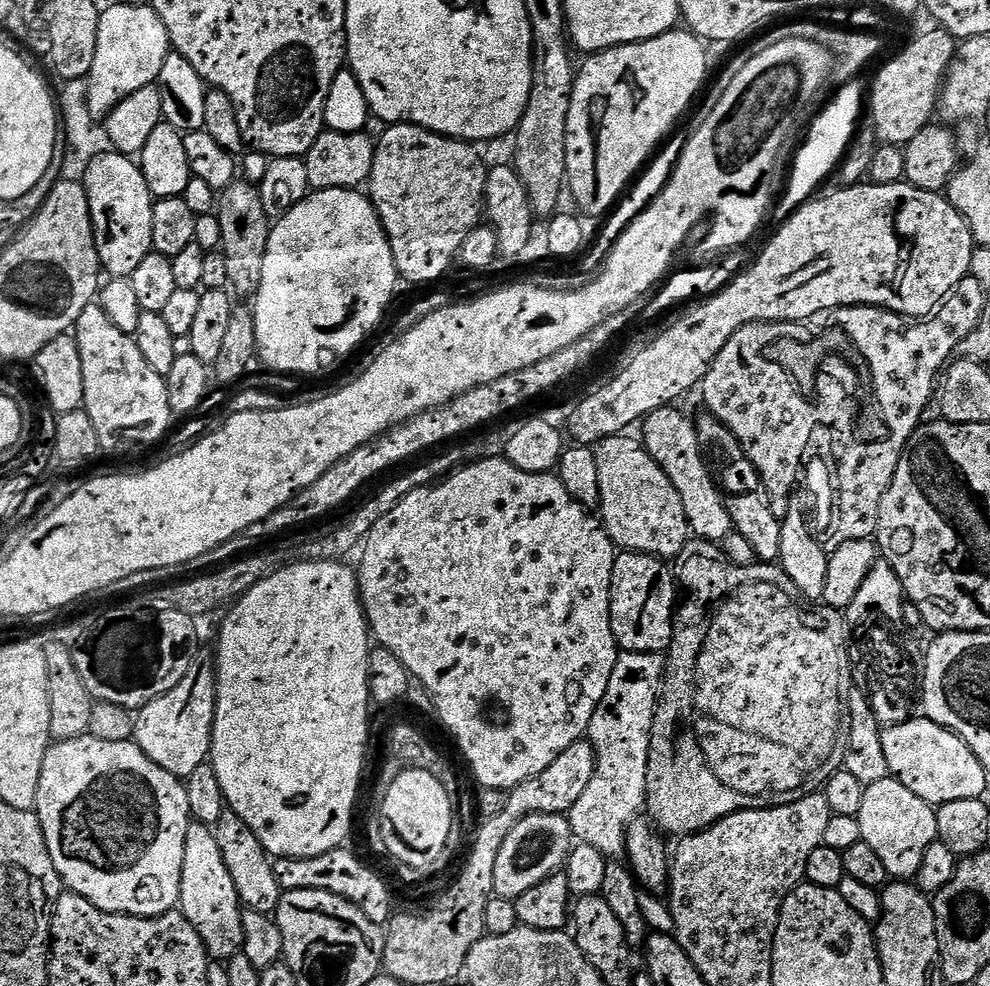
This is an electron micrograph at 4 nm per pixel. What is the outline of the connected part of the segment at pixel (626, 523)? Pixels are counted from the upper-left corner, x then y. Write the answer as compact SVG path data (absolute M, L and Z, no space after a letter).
M628 434L607 436L595 445L598 466L598 514L613 544L623 551L642 552L657 559L672 560L690 540L682 498L643 443Z

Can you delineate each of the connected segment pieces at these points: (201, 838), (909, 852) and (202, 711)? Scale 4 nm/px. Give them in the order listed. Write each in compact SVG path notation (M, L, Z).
M192 822L186 830L178 910L188 919L190 926L198 930L198 938L202 938L204 949L213 961L231 961L243 949L242 905L238 890L234 890L226 862L222 862L222 850L218 850L215 831L207 824Z
M895 778L867 785L855 818L863 844L870 846L870 850L882 858L882 866L886 866L889 877L900 882L908 882L915 877L926 850L938 840L936 808L918 798L914 790L906 790L906 786Z
M202 660L191 661L187 673L173 690L139 709L133 719L133 741L156 765L179 777L188 778L211 753L213 715L216 712L215 675Z

